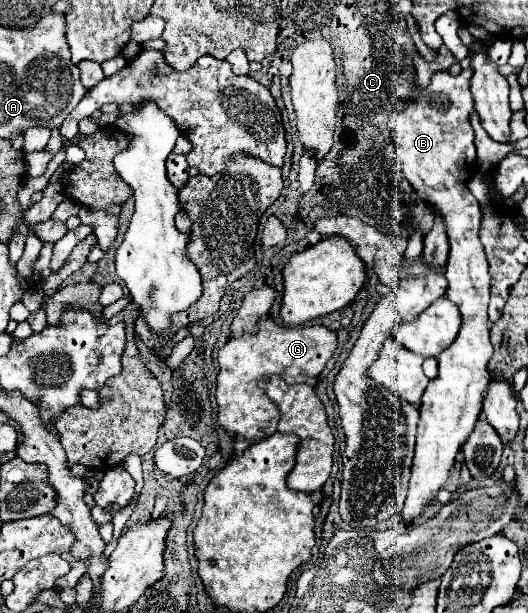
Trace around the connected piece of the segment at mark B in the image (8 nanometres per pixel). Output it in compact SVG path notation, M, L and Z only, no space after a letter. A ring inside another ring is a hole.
M465 67L457 77L449 75L447 71L435 73L429 87L425 91L419 91L415 87L415 93L411 97L411 103L403 107L399 113L395 113L389 121L393 141L397 145L397 155L401 163L401 171L405 179L415 187L419 197L429 203L435 211L443 215L443 221L447 225L447 237L449 237L449 259L445 267L445 277L449 281L445 297L455 303L463 315L463 323L457 335L457 341L445 349L439 357L439 373L433 381L429 381L423 397L421 397L421 419L419 419L419 429L417 429L417 447L415 447L415 457L411 465L411 481L409 481L409 491L405 505L401 509L403 519L413 519L423 513L423 507L435 497L437 489L445 483L449 477L449 471L453 469L455 457L461 449L461 445L467 441L467 437L473 433L475 423L481 413L481 403L487 393L487 387L491 383L491 375L487 371L487 363L491 357L491 341L489 341L489 317L487 317L487 305L489 305L489 273L487 273L487 259L485 259L485 249L479 241L479 227L481 227L481 209L477 199L469 193L467 189L467 179L471 177L473 171L473 161L475 161L475 133L471 127L471 113L475 111L473 97L469 95L469 77L471 69ZM439 97L445 97L447 101L439 101Z

